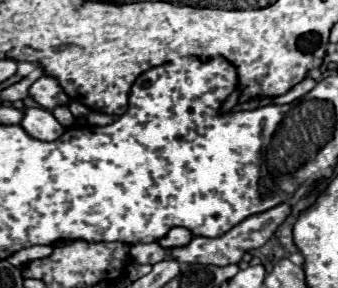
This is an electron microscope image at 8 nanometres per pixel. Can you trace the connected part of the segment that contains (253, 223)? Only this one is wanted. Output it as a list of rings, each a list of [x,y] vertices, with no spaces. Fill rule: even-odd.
[[[279,204],[277,208],[271,208],[267,212],[253,214],[249,218],[245,218],[243,222],[239,222],[235,228],[225,232],[223,236],[217,236],[217,238],[195,236],[185,248],[171,248],[169,254],[171,254],[173,260],[187,262],[187,264],[215,264],[215,266],[237,264],[245,252],[261,248],[269,240],[269,236],[277,230],[277,226],[287,218],[287,214],[289,214],[289,206],[287,204]]]

